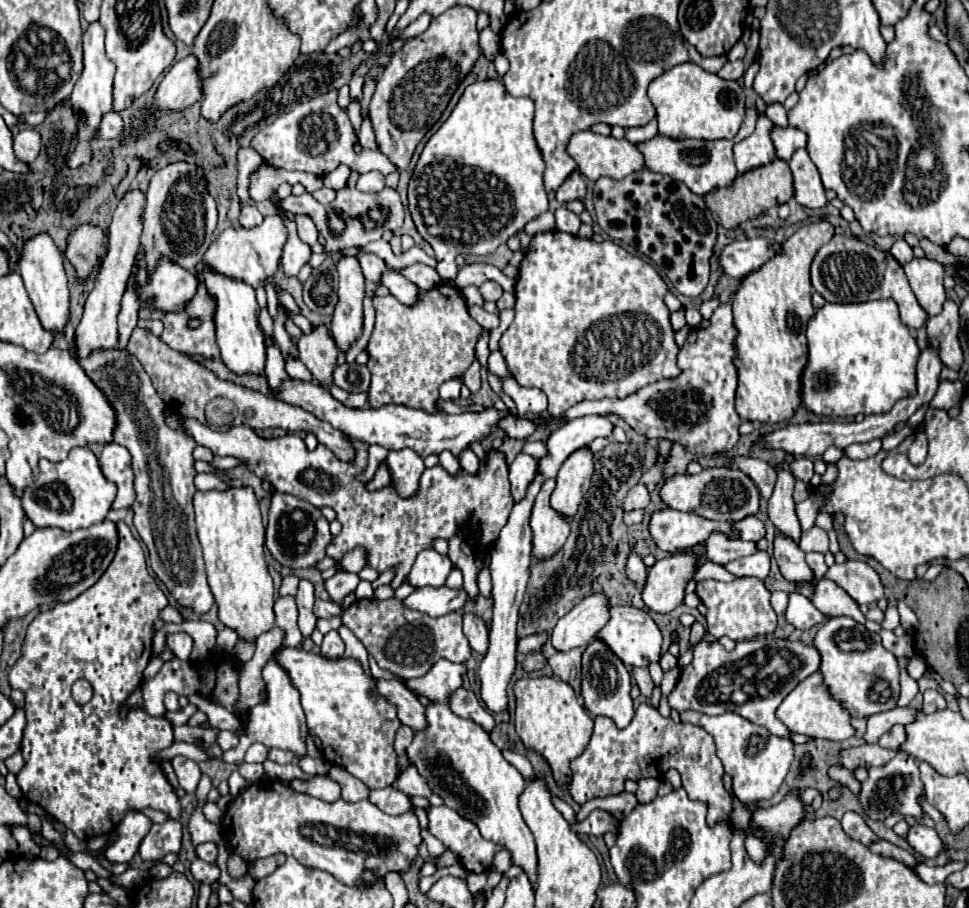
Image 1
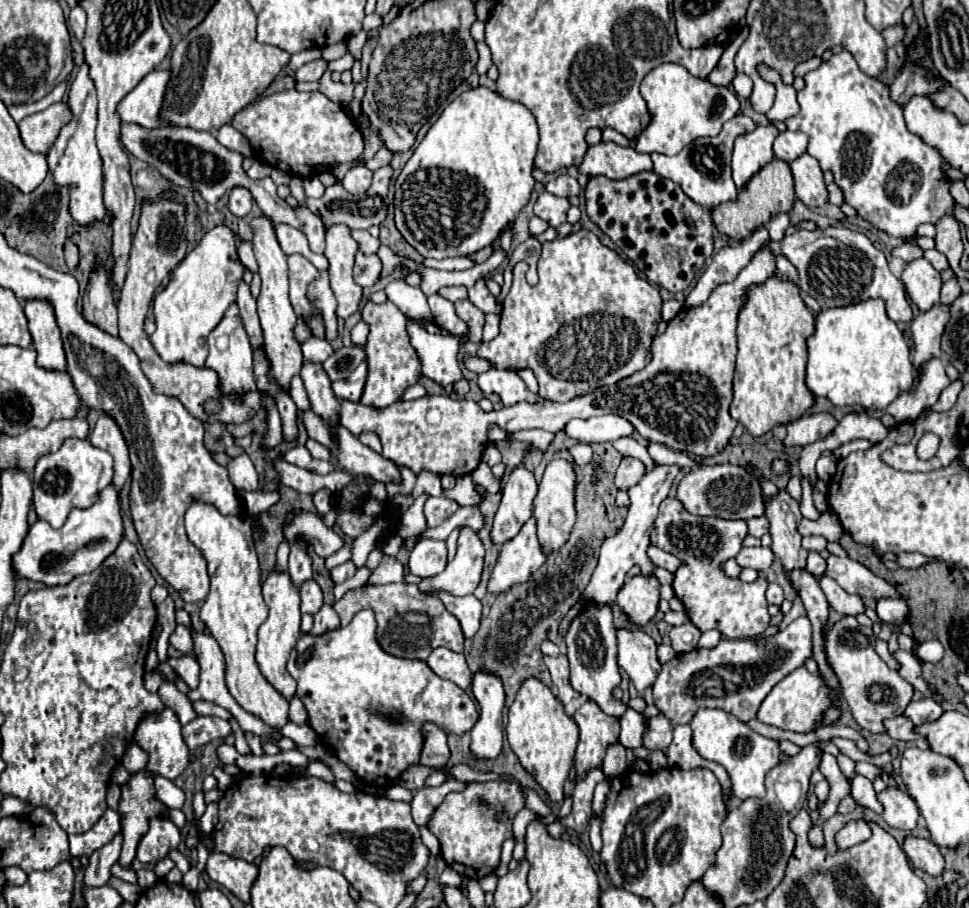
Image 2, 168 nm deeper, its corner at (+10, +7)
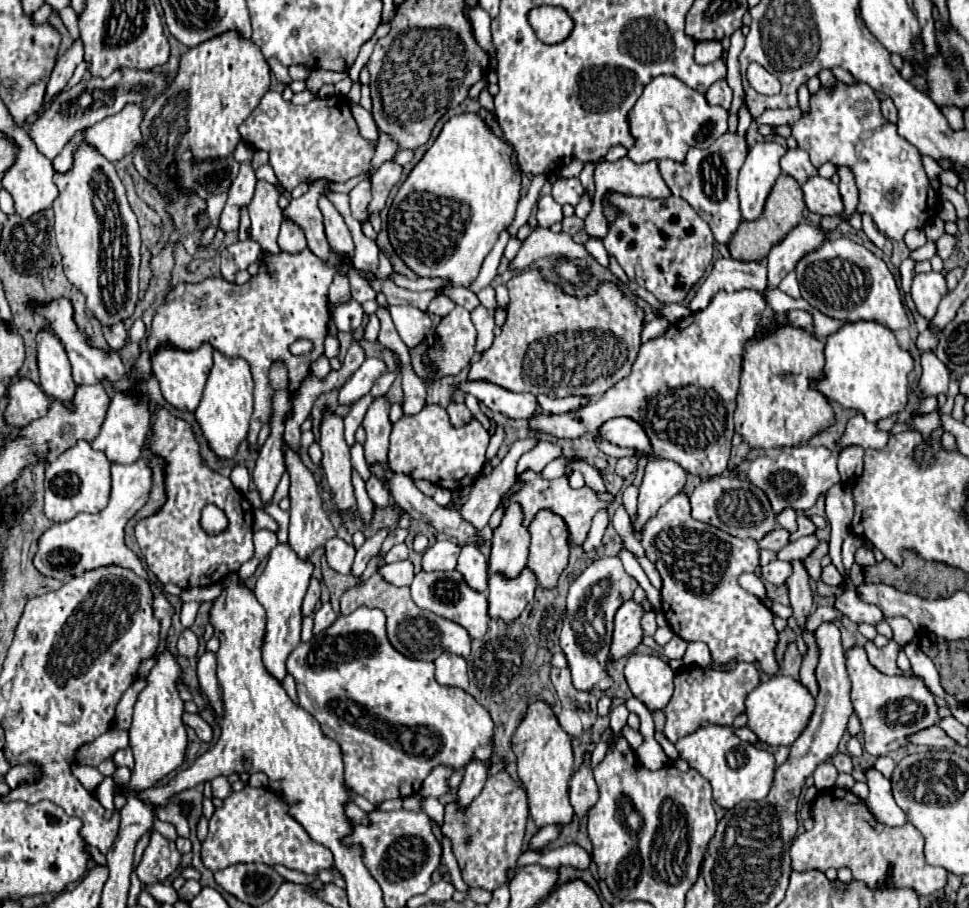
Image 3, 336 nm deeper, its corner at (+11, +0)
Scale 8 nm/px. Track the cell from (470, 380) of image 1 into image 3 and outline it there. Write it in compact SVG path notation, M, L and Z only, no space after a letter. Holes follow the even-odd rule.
M452 403L446 411L448 411L452 427L464 427L472 421L472 413L468 411L468 407L464 403Z

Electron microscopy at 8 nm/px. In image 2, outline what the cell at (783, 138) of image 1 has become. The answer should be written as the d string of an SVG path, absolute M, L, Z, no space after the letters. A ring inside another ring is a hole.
M791 130L779 132L779 136L773 142L775 158L783 162L795 160L805 150L807 150L807 136L803 132L791 132Z

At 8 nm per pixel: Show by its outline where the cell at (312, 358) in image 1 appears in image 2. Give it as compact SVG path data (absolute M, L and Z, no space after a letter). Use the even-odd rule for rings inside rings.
M305 362L301 368L301 378L305 382L307 394L311 408L327 422L327 424L337 424L337 412L339 412L339 400L333 396L331 390L331 380L325 374L321 364Z

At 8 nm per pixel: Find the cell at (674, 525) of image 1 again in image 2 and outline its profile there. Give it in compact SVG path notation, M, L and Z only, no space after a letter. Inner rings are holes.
M667 498L659 506L659 514L651 532L651 544L679 556L683 566L675 572L673 588L675 596L685 604L687 616L699 630L719 630L727 638L753 638L767 630L767 580L741 582L727 578L719 568L727 558L735 558L741 550L741 542L747 536L743 520L703 518L689 514L677 498Z

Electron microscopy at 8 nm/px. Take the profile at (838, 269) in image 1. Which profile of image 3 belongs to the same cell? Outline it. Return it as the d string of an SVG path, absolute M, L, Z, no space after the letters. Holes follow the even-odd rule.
M846 237L826 241L820 249L808 253L798 263L796 277L802 297L828 317L840 321L876 321L890 331L908 327L900 291L886 263Z

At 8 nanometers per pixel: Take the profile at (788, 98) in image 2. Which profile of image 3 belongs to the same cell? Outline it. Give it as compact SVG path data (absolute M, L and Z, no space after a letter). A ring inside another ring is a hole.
M798 107L792 109L768 109L764 111L760 117L756 117L756 123L764 123L764 125L792 125L802 117Z

